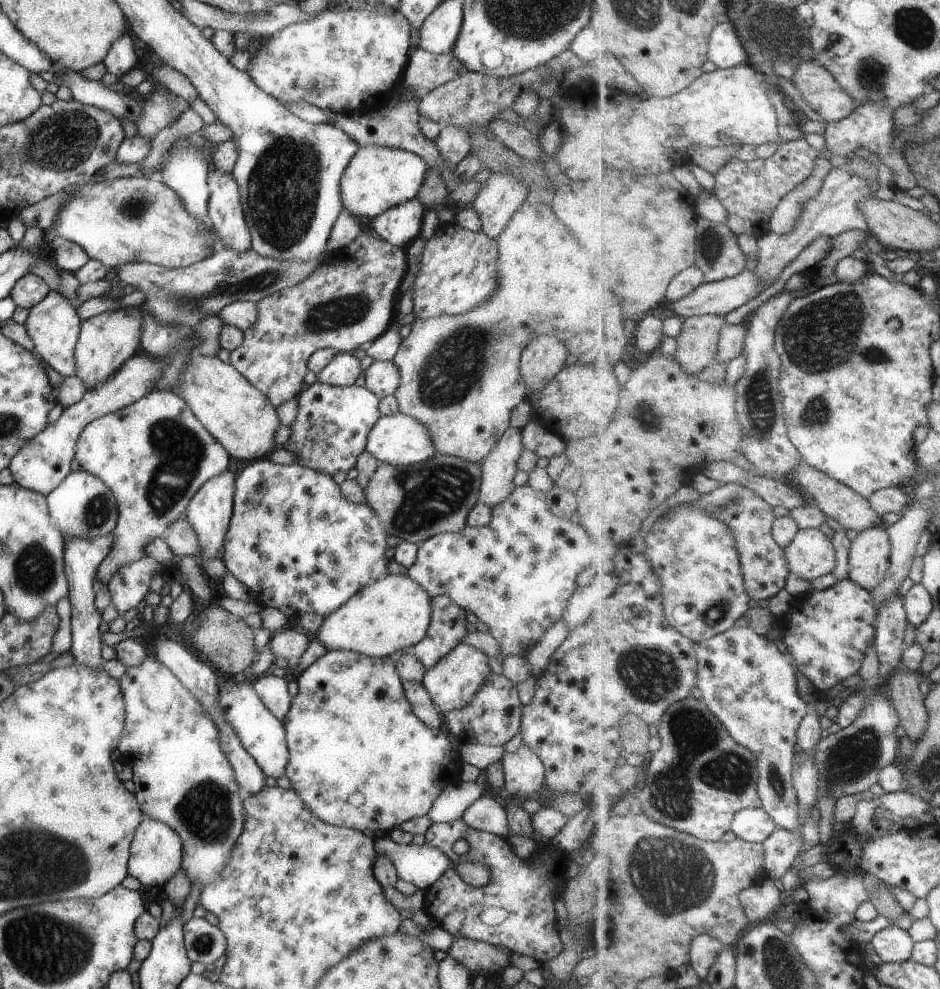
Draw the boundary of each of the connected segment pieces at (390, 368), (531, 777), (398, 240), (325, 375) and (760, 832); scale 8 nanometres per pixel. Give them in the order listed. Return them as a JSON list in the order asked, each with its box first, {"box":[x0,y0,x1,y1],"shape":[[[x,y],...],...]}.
[{"box":[364,361,399,400],"shape":[[[373,361],[364,370],[364,387],[370,390],[378,400],[393,395],[399,386],[399,371],[393,361]]]},{"box":[499,744,544,801],"shape":[[[521,744],[517,750],[503,753],[499,761],[505,796],[518,801],[529,799],[533,792],[544,787],[544,766],[528,746]]]},{"box":[371,197,425,248],"shape":[[[413,197],[374,216],[371,226],[385,242],[406,248],[419,236],[424,214],[425,208]]]},{"box":[316,353,362,385],"shape":[[[335,353],[331,362],[316,374],[316,380],[330,385],[353,385],[362,370],[359,359],[358,353]]]},{"box":[732,809,775,843],"shape":[[[743,809],[734,818],[732,831],[750,843],[762,843],[775,829],[775,822],[761,809]]]}]

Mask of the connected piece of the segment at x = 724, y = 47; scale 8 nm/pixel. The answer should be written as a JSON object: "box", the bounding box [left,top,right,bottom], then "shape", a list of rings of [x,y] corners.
{"box":[710,21,749,69],"shape":[[[725,21],[715,27],[710,38],[710,61],[719,69],[730,69],[749,61],[749,56],[731,22]]]}

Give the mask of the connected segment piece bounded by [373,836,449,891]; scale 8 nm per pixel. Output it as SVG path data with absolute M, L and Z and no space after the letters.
M388 836L373 841L373 848L380 857L387 857L395 867L399 880L411 882L425 889L439 878L449 859L440 850L427 845L400 845Z

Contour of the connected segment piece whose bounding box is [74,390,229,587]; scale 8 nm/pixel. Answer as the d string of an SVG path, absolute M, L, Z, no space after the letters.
M160 390L147 393L145 396L142 396L139 400L132 402L131 404L125 405L120 409L114 410L113 412L104 414L91 422L88 422L77 435L75 444L74 444L74 458L79 464L82 471L92 474L94 477L104 482L104 485L113 493L113 496L116 500L116 512L117 518L116 523L112 526L110 535L111 535L111 546L108 550L107 556L99 563L99 566L96 570L96 582L98 586L102 586L107 582L119 569L140 559L144 553L143 548L153 540L155 537L162 538L164 530L173 522L178 519L185 518L186 506L189 502L189 499L195 494L195 491L205 482L208 478L219 474L219 471L225 470L227 464L229 464L229 455L227 451L205 430L205 427L195 418L195 415L191 412L191 409L187 408L187 405L177 394Z

